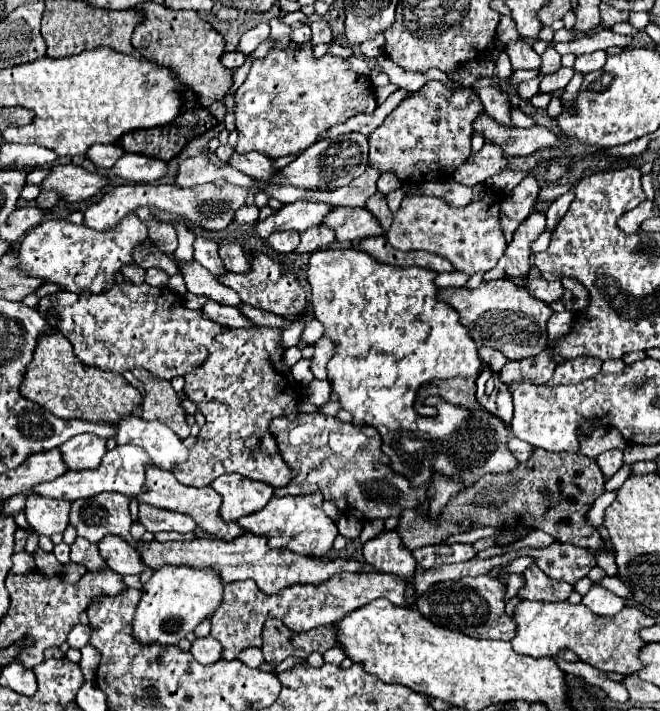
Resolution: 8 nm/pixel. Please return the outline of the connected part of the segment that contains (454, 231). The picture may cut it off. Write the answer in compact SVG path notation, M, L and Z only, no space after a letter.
M490 188L480 200L472 200L462 208L450 206L436 196L404 196L400 210L386 234L388 242L398 250L426 250L448 258L456 270L466 274L488 272L496 266L506 250L506 240L500 230L500 202L502 196Z

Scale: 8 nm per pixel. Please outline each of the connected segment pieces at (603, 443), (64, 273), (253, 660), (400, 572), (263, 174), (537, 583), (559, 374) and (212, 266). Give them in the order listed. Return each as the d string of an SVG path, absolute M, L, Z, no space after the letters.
M608 426L596 428L590 436L580 436L580 452L592 459L596 459L606 450L623 450L626 446L627 442L622 434L614 428L608 428Z
M128 214L118 226L102 232L70 224L68 220L44 220L28 232L20 244L18 256L28 274L54 282L66 292L100 294L116 282L116 274L126 264L134 264L132 250L146 240L148 226L136 214Z
M246 648L246 650L242 650L242 654L238 654L238 660L242 664L250 666L250 668L258 668L264 662L260 648Z
M384 530L376 538L368 540L364 544L364 560L378 572L390 572L400 578L410 578L414 576L416 562L410 550L402 546L400 534L396 530Z
M234 152L230 158L230 166L238 168L240 172L252 176L254 180L262 180L262 182L268 182L270 178L274 178L274 174L278 174L278 168L274 168L272 158L262 156L258 152L250 152L246 156Z
M530 564L524 572L524 586L518 590L518 598L544 600L544 602L564 602L572 594L574 586L558 580L550 580L536 564Z
M598 358L564 360L564 362L556 364L554 376L546 384L550 384L550 386L556 386L556 384L578 384L578 382L588 380L594 374L598 374L600 366L602 366L602 360L598 360Z
M196 238L194 240L194 260L200 262L204 268L208 268L214 276L224 272L222 260L218 256L218 244L210 238Z

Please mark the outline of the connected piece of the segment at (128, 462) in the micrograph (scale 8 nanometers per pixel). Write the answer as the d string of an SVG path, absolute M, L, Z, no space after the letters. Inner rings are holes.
M116 446L114 450L106 452L106 456L102 458L102 464L100 464L98 470L70 470L64 476L60 476L52 482L38 484L36 488L28 490L24 494L8 498L6 504L4 504L2 514L12 516L14 512L24 510L24 502L26 502L28 494L40 494L40 496L68 500L68 502L74 502L74 500L80 500L80 498L92 498L92 496L102 494L102 492L118 492L118 494L124 494L124 496L142 494L142 492L146 492L144 472L146 472L146 466L150 466L150 464L152 464L150 456L142 448L138 448L138 446Z

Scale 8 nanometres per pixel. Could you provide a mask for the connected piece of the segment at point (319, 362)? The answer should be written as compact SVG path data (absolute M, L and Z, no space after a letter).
M320 338L316 342L316 350L312 356L312 374L320 380L328 380L328 372L326 372L326 364L328 360L334 356L334 342L330 342L330 338Z

